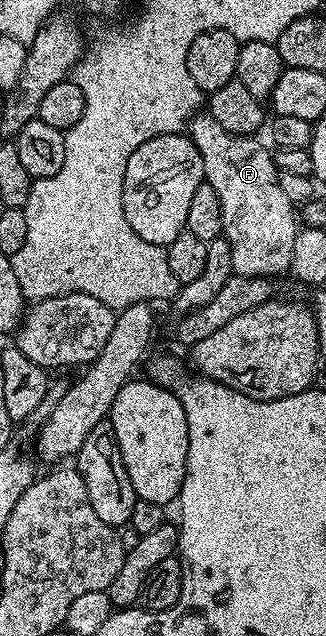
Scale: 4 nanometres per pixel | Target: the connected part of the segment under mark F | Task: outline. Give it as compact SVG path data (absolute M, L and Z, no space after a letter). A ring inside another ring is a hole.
M208 115L194 116L187 126L187 136L193 140L203 159L205 181L211 187L215 187L215 195L219 195L219 205L223 207L221 232L229 240L234 274L239 277L270 279L276 278L276 273L284 274L291 263L291 251L295 247L299 217L298 214L297 217L293 214L296 212L291 199L287 199L287 194L279 187L279 170L274 154L268 153L257 142L256 136L231 135L223 131L223 127L219 127L219 123L215 123L215 119Z

